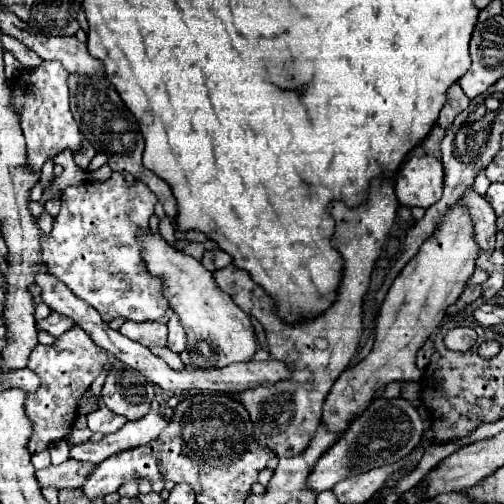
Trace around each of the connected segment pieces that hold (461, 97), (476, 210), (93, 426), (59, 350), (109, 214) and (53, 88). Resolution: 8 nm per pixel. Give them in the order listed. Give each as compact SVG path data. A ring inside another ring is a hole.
M454 82L448 92L446 92L446 102L440 110L440 118L438 118L438 124L442 124L442 128L448 128L448 124L452 124L452 120L468 106L468 96L462 92L460 84Z
M468 188L462 198L460 198L462 206L466 208L472 224L474 224L474 240L480 248L484 248L486 252L492 250L494 244L494 234L496 234L496 214L492 212L492 206L474 190Z
M100 406L98 410L88 414L88 428L92 432L102 432L102 434L110 434L120 430L128 420L124 416L114 414L112 410L108 410L106 406Z
M76 326L72 332L56 338L54 344L42 346L38 344L28 360L28 368L40 378L40 388L36 392L26 392L24 410L28 420L32 422L32 436L28 440L28 452L48 450L54 442L64 440L70 432L70 424L76 418L76 396L80 396L100 374L108 352L94 344L94 340Z
M112 172L104 182L68 186L60 200L62 208L54 218L52 232L40 238L42 262L48 272L62 280L80 300L96 308L106 324L118 316L134 322L164 316L170 308L162 292L164 280L146 270L138 240L138 232L148 230L148 220L158 202L156 196L142 182L126 184L122 174Z
M42 62L36 68L24 70L12 82L12 108L20 116L20 128L26 138L28 154L26 168L40 172L46 160L52 160L62 150L78 152L82 148L84 136L70 112L70 90L68 72L60 62ZM26 84L26 86L24 86Z

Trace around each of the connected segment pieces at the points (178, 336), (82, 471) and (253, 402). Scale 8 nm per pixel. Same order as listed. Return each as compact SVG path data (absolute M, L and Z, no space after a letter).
M172 314L166 324L168 324L168 348L172 352L182 352L186 348L186 334L180 324L180 318Z
M66 460L60 466L36 470L36 480L42 488L44 486L54 486L58 490L80 488L80 484L84 482L84 476L88 476L88 472L92 472L92 468L96 468L96 464L82 464L76 460Z
M374 178L366 202L358 208L348 208L342 200L332 200L328 204L328 212L336 220L332 244L342 254L344 268L336 300L326 312L314 318L298 318L296 322L286 322L278 314L274 298L262 286L258 286L246 270L236 268L234 264L222 270L214 270L214 280L220 290L230 294L230 298L244 312L262 324L272 358L278 358L294 368L292 378L278 382L272 388L254 388L236 394L236 398L250 412L254 422L254 438L258 444L272 448L278 456L294 456L308 446L312 432L316 432L322 422L322 406L330 388L342 370L350 364L358 348L362 336L362 298L368 290L374 262L380 256L380 250L394 224L396 208L398 200L394 194L394 180L390 178Z

